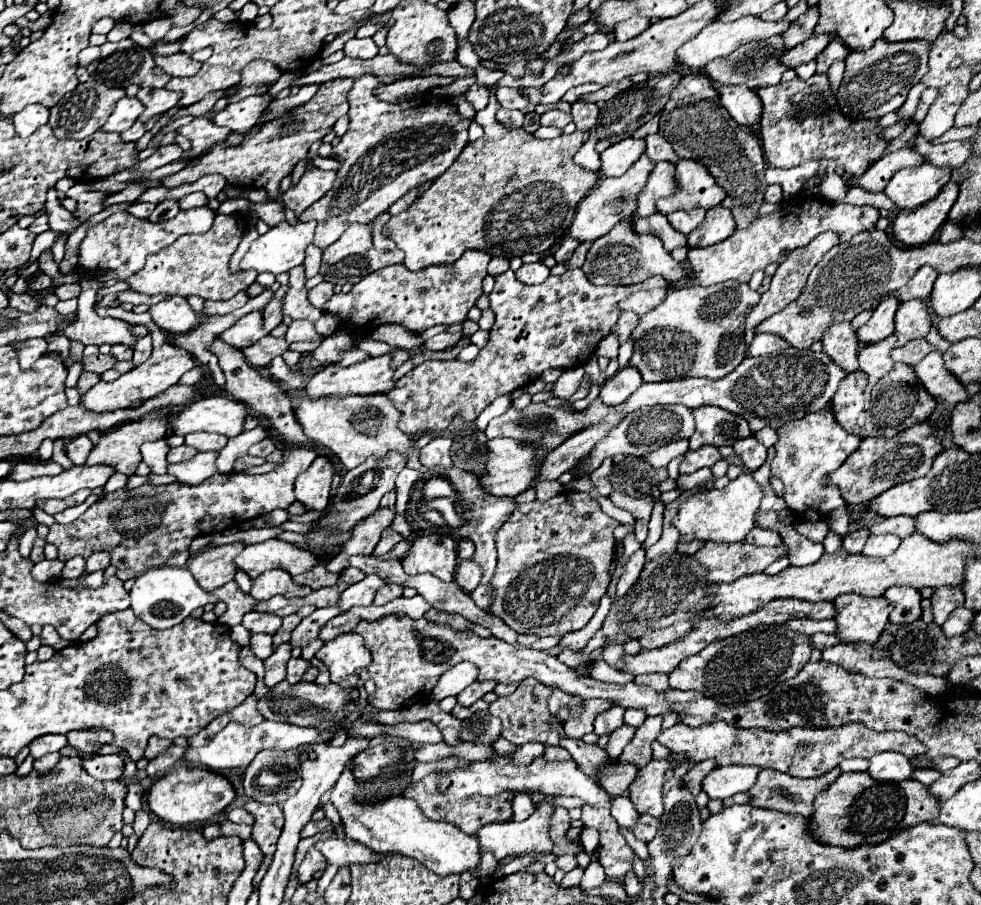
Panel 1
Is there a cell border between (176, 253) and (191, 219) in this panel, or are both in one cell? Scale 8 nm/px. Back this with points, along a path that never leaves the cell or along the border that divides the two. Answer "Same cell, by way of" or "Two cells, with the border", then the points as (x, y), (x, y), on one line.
Two cells, with the border (157, 254), (161, 250), (167, 249), (171, 244), (174, 244), (177, 238), (187, 234), (204, 234), (207, 232)

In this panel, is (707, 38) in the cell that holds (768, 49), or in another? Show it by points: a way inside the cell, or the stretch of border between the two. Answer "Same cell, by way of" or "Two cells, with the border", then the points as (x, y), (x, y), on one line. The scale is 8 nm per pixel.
Two cells, with the border (705, 72), (705, 66), (709, 62), (712, 62), (715, 58), (726, 58), (739, 46), (768, 40), (777, 34), (783, 35)

